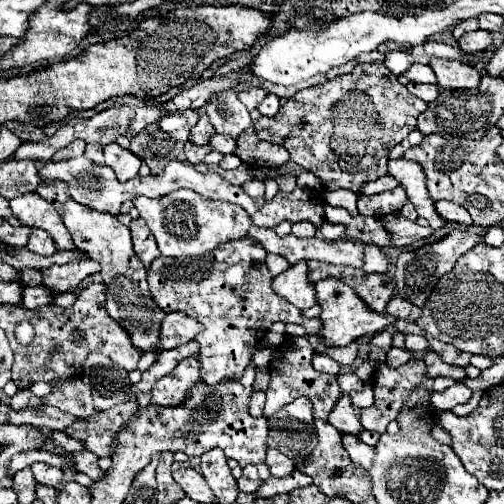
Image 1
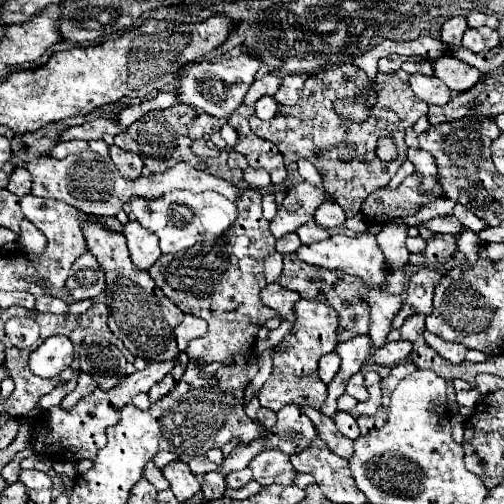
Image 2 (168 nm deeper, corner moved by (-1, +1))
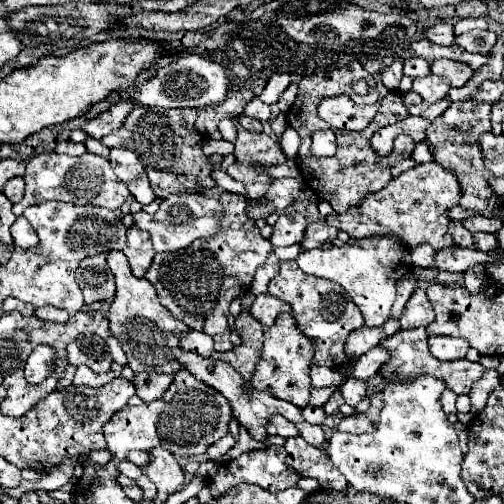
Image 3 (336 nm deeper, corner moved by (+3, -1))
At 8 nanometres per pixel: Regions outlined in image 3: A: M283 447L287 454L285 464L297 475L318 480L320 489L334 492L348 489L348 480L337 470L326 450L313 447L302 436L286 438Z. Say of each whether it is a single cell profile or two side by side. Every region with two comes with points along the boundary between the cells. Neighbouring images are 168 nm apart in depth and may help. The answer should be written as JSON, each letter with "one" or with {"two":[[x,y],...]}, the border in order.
{"A":"one"}

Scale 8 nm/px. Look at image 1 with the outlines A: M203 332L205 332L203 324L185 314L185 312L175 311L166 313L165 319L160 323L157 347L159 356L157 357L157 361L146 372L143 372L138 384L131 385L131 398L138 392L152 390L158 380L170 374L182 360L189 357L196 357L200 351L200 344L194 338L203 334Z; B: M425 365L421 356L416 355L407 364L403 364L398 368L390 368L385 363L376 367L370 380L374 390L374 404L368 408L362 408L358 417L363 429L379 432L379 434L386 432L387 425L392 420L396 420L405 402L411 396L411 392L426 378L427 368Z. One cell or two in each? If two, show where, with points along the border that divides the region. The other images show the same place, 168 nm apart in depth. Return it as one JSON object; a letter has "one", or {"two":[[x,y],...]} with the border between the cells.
{"A":{"two":[[193,340],[186,341],[175,347],[163,349],[159,353]]},"B":"one"}

